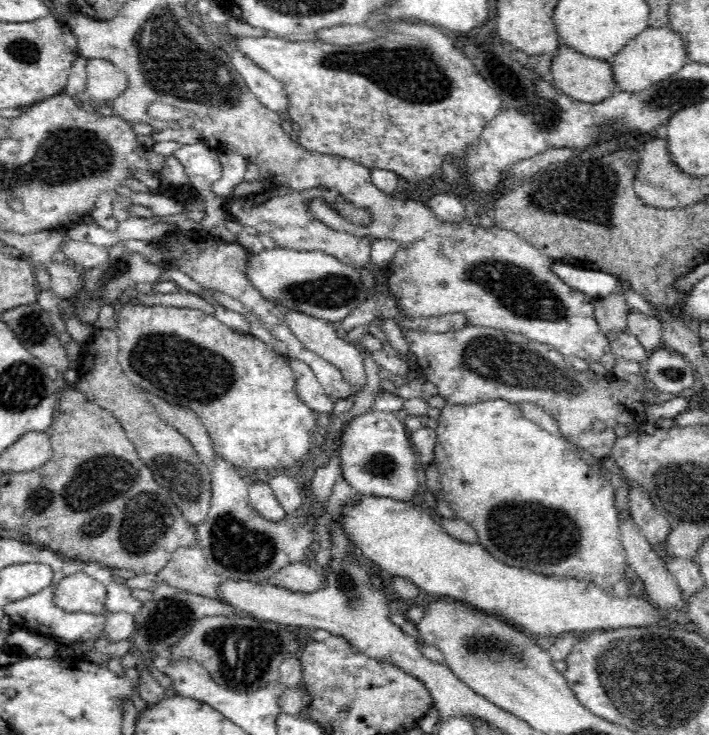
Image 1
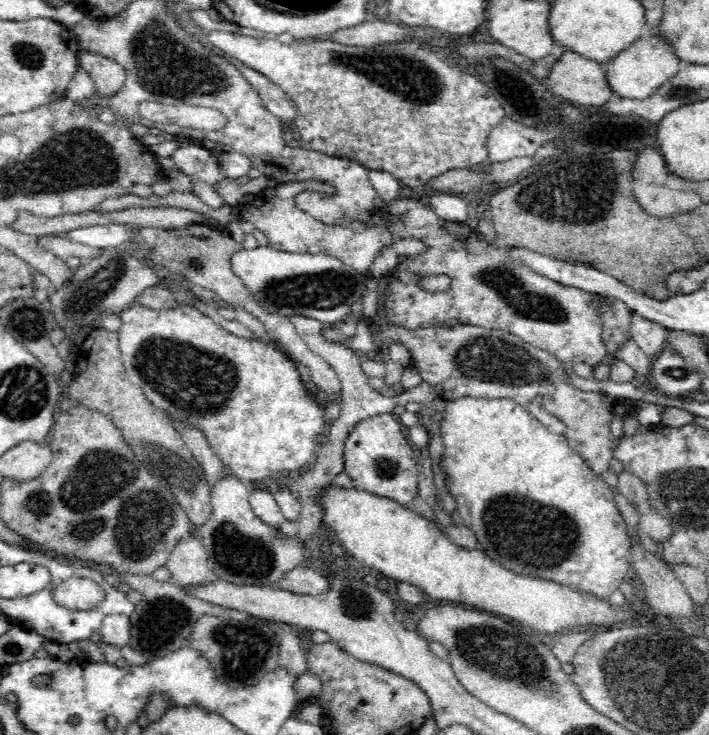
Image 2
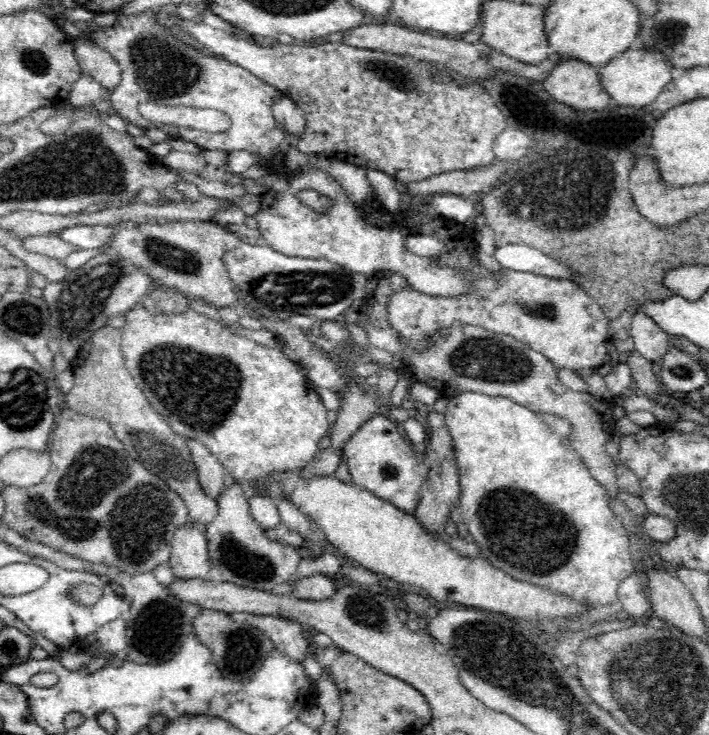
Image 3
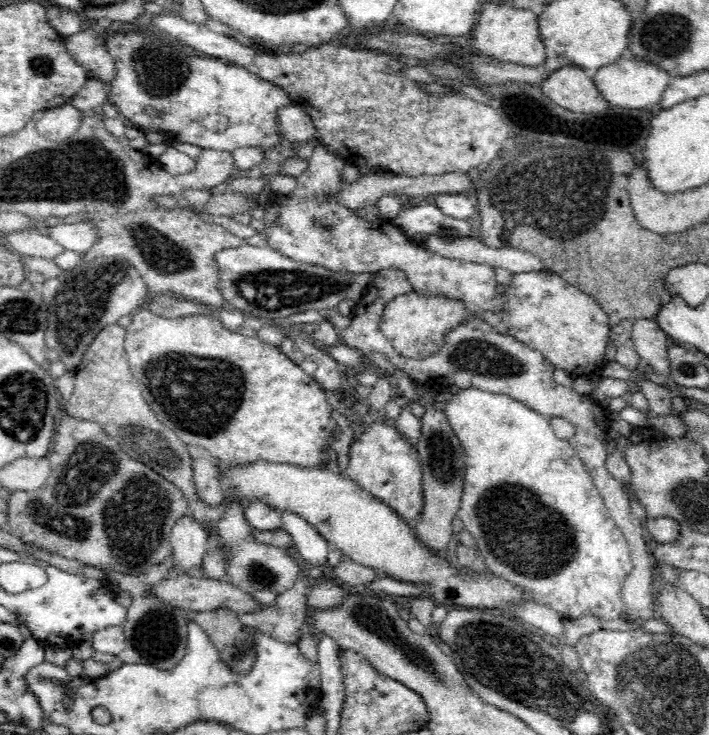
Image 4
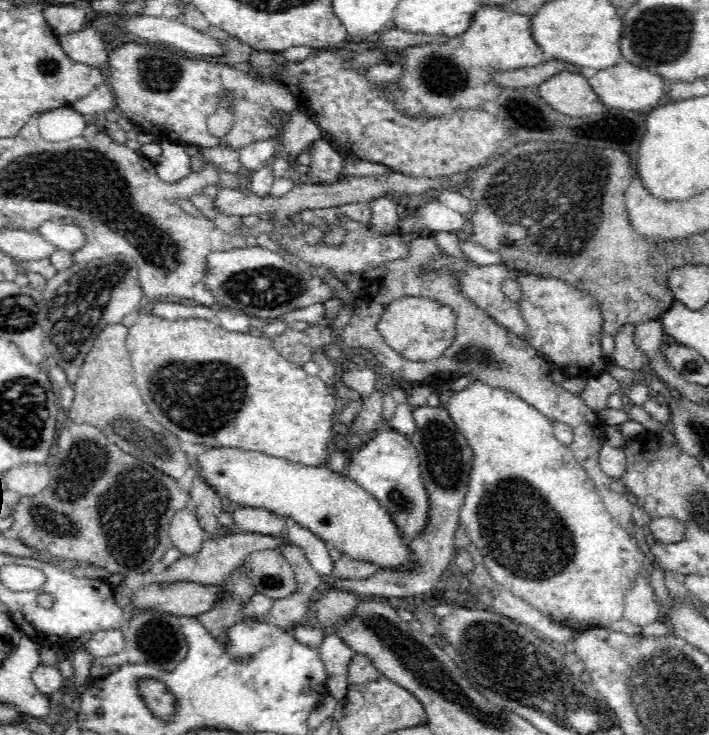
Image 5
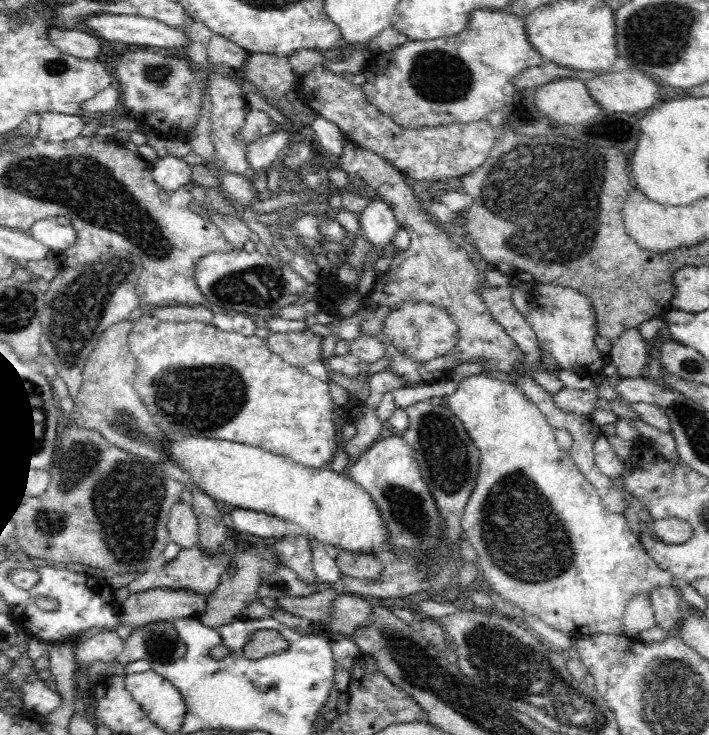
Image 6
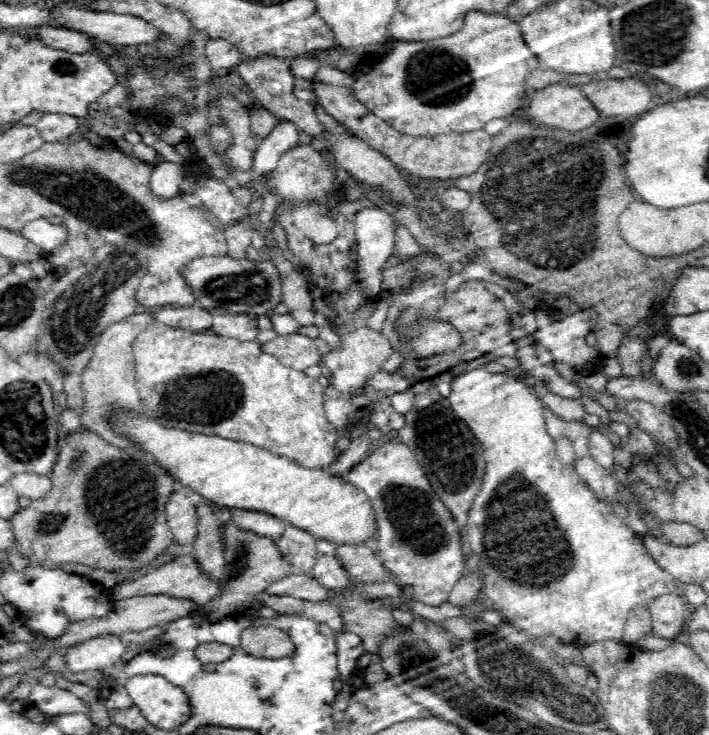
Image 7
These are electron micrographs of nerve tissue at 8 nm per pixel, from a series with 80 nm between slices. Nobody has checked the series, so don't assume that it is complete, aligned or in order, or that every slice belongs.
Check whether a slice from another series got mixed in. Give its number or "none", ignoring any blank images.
none

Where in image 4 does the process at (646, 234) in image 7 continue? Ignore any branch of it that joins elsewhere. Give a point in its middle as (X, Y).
(660, 213)

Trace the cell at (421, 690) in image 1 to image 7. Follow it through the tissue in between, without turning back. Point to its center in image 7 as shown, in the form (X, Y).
(377, 702)

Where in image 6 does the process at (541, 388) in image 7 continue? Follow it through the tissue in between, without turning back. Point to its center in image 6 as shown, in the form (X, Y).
(573, 402)

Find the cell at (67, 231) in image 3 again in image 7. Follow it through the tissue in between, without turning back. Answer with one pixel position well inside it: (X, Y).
(49, 237)

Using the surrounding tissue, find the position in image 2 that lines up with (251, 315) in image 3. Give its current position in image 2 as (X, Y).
(251, 315)

